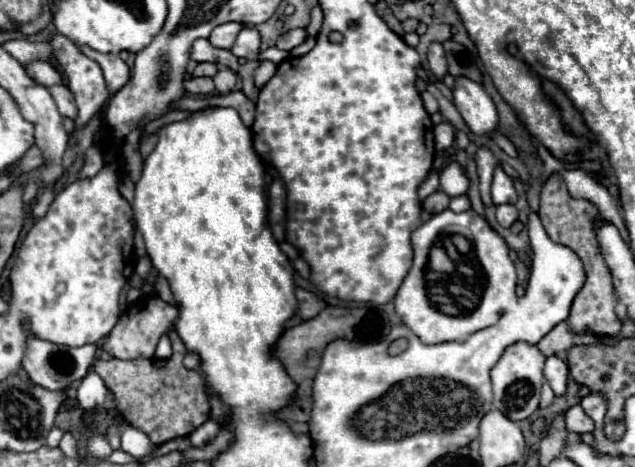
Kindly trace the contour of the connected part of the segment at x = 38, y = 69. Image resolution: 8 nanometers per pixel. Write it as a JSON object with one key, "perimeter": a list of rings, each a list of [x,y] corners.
{"perimeter":[[[35,60],[31,64],[25,66],[25,72],[39,84],[43,86],[53,86],[53,84],[63,84],[61,74],[55,70],[55,66],[51,62],[43,62],[43,60]]]}

